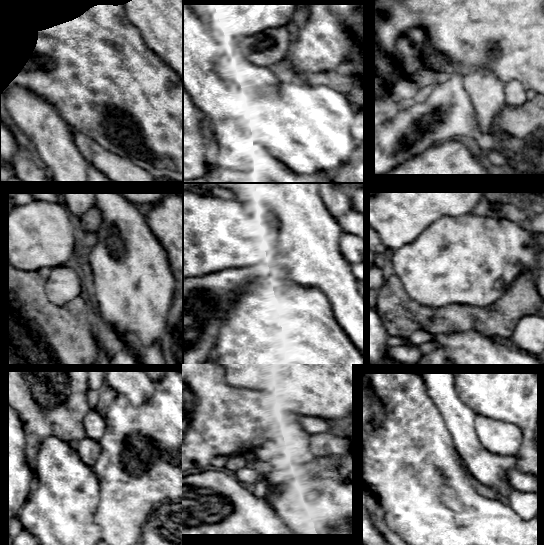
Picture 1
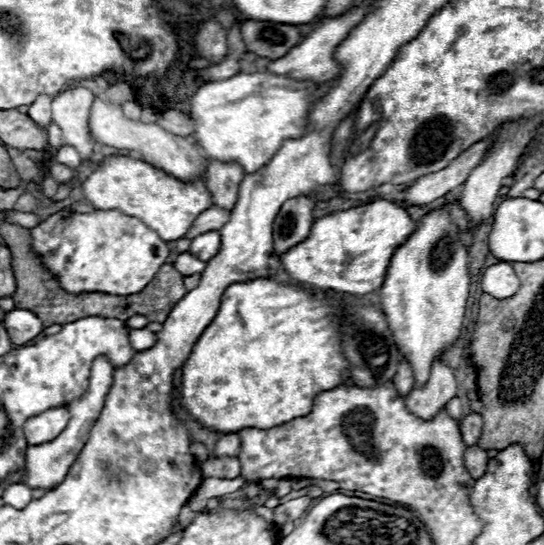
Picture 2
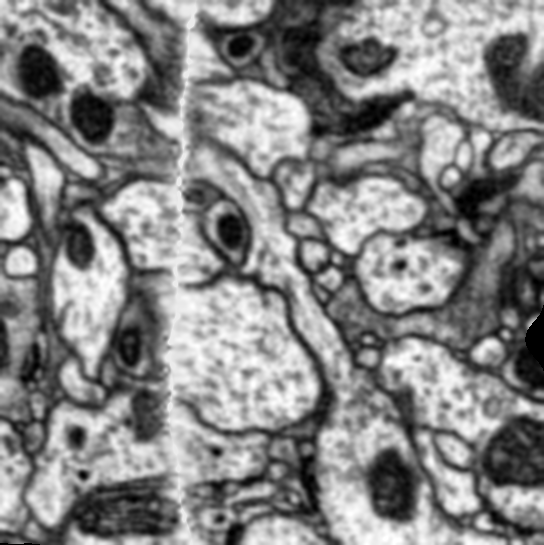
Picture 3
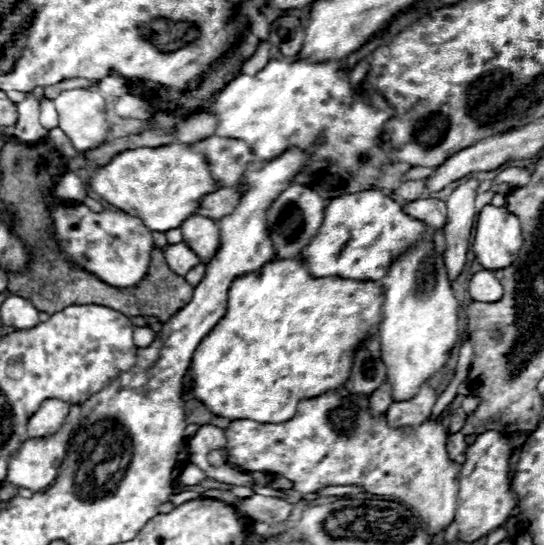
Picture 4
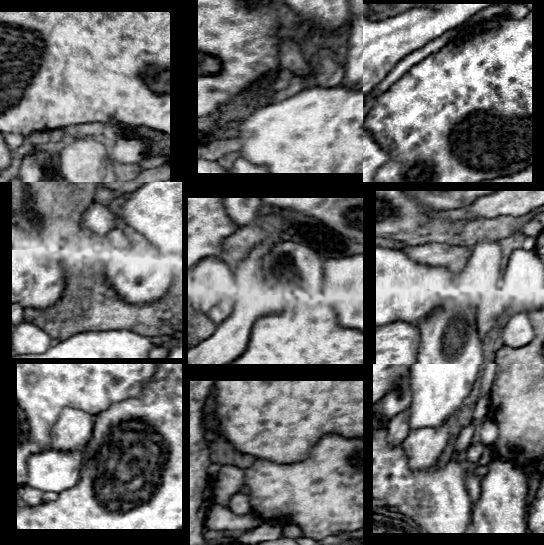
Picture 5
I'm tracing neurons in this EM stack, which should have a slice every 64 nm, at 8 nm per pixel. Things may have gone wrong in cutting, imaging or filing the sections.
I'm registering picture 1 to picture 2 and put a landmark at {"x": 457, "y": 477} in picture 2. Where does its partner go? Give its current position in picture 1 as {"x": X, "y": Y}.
{"x": 108, "y": 467}

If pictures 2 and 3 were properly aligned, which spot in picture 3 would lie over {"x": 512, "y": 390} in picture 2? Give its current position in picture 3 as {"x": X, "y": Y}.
{"x": 2, "y": 369}

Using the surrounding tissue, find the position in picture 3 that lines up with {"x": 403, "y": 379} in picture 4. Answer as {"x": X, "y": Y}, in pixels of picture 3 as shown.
{"x": 92, "y": 363}

